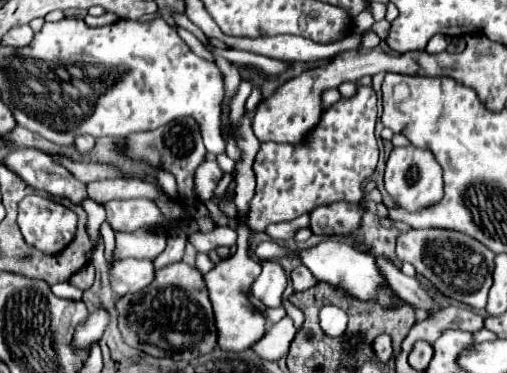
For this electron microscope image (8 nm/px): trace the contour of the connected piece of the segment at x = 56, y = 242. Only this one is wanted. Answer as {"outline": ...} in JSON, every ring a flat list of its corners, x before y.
{"outline":[[31,194,19,204,17,224,31,246,57,254,73,240,77,214,51,198]]}

